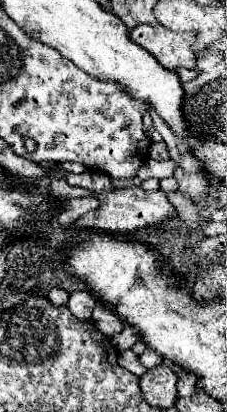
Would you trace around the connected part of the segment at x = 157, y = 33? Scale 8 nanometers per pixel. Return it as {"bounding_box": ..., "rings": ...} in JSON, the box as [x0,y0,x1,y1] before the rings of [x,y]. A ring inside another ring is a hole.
{"bounding_box":[129,23,197,69],"rings":[[[155,23],[155,25],[137,25],[129,33],[135,43],[139,43],[143,49],[147,49],[155,59],[167,67],[185,67],[195,69],[197,65],[197,53],[193,49],[195,45],[195,33],[181,33],[181,31],[169,31],[167,27]]]}

